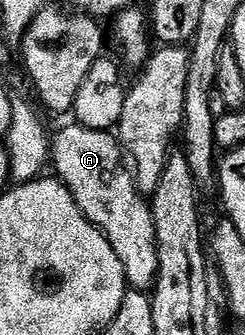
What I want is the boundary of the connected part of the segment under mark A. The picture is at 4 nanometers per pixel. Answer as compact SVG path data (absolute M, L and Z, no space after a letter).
M70 122L67 128L62 128L52 136L50 145L50 160L56 171L57 179L72 194L76 206L93 224L102 229L108 238L112 250L116 250L116 258L120 258L120 266L124 266L127 285L134 290L153 289L154 280L158 276L158 248L154 244L156 230L154 219L150 213L147 197L138 191L138 185L131 173L118 168L124 161L124 152L117 139L110 132L88 130L83 124Z

